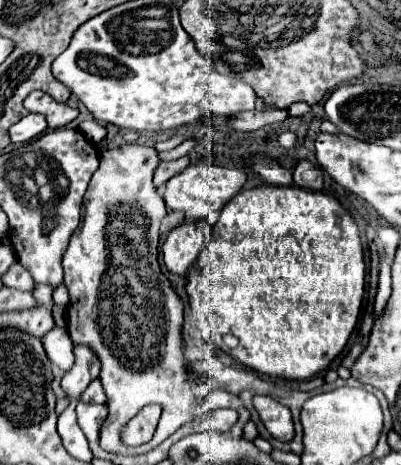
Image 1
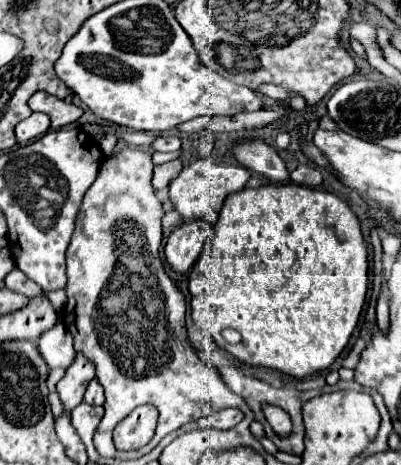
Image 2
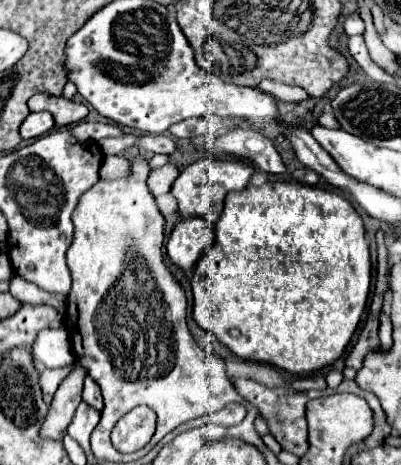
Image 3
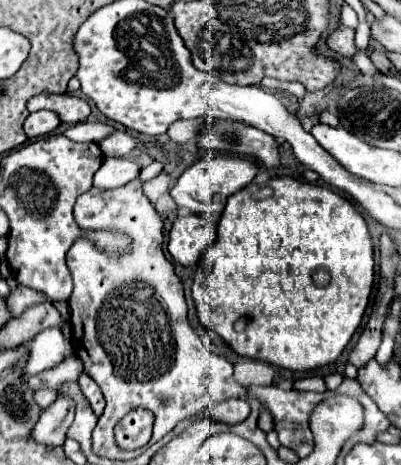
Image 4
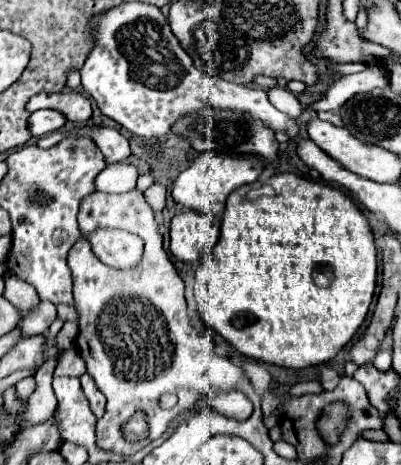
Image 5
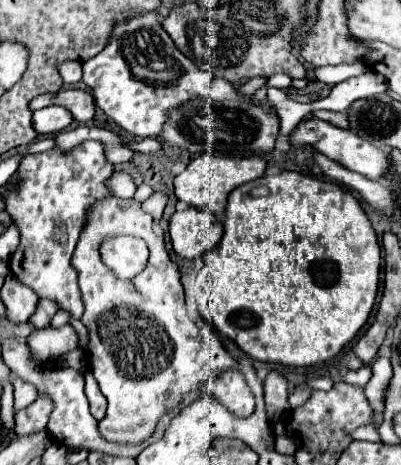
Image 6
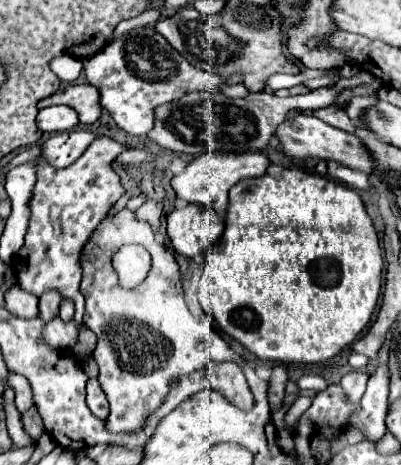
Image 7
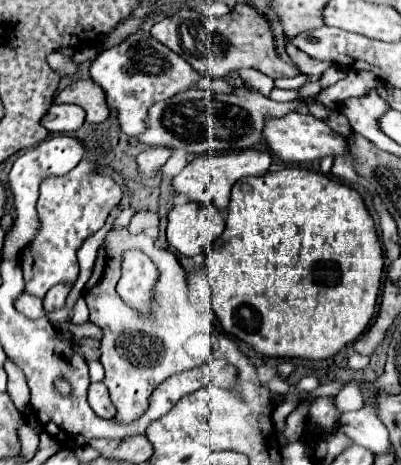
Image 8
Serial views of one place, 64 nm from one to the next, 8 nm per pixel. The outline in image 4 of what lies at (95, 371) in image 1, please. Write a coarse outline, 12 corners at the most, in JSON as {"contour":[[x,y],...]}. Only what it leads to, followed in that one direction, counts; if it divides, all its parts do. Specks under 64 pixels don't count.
{"contour":[[58,398],[32,428],[38,444],[62,446],[74,402]]}

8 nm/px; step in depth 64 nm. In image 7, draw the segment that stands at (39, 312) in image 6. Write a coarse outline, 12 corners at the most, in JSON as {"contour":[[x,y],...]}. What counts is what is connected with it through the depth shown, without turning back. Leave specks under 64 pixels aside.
{"contour":[[54,290],[40,296],[40,318],[50,322],[58,314],[62,296]]}

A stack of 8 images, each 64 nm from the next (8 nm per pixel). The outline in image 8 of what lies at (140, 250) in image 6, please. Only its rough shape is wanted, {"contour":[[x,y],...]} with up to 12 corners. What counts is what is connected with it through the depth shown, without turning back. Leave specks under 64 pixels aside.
{"contour":[[126,252],[120,298],[152,310],[158,268],[142,252]]}

